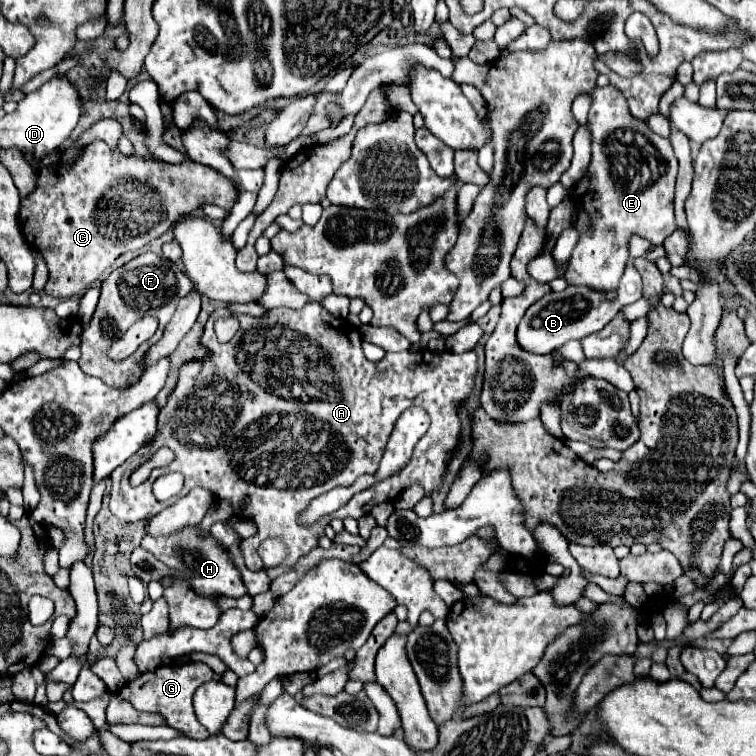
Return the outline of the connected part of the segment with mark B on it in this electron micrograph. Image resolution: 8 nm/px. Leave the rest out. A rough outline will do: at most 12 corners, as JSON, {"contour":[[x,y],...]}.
{"contour":[[626,265],[616,293],[584,285],[538,299],[518,345],[552,353],[600,331],[638,301],[642,279]]}

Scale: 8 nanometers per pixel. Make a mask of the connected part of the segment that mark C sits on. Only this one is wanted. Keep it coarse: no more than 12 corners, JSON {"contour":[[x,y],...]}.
{"contour":[[104,141],[38,171],[20,225],[44,291],[92,287],[242,189]]}

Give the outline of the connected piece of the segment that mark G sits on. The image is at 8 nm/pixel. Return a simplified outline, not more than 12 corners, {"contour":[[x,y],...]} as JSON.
{"contour":[[206,663],[162,665],[118,691],[138,711],[164,715],[208,739],[192,695],[214,677]]}

